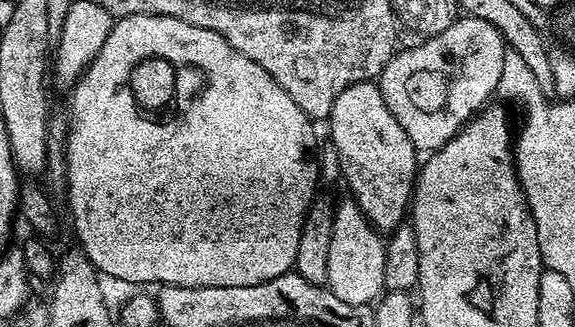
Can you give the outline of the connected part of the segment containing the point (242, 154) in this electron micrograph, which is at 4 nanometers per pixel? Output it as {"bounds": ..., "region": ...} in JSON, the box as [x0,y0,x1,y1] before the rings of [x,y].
{"bounds":[66,16,318,288],"region":[[[123,16],[115,23],[112,31],[108,34],[108,42],[100,46],[100,54],[90,63],[89,68],[82,73],[78,83],[74,85],[70,96],[70,116],[68,115],[68,135],[66,137],[66,168],[68,199],[70,198],[70,212],[74,215],[74,232],[77,243],[86,251],[86,256],[98,269],[99,273],[115,276],[118,280],[127,280],[130,284],[154,284],[161,286],[163,284],[179,284],[189,288],[199,288],[200,286],[248,286],[249,284],[259,284],[265,280],[271,280],[277,276],[283,276],[285,272],[291,271],[295,267],[297,258],[297,246],[300,243],[300,234],[302,223],[306,218],[310,205],[316,199],[314,187],[318,184],[318,168],[314,165],[314,160],[310,157],[310,151],[314,148],[314,128],[309,116],[292,102],[292,98],[284,91],[252,58],[240,54],[230,45],[223,36],[216,34],[216,30],[204,30],[204,26],[192,26],[180,18],[168,18],[167,16]]]}

